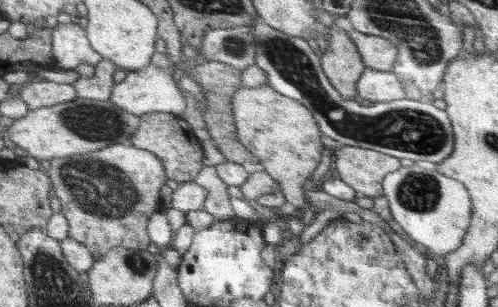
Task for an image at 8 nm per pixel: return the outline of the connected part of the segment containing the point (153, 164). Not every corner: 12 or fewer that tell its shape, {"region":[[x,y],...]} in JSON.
{"region":[[125,142],[45,167],[96,261],[151,246],[170,179]]}

